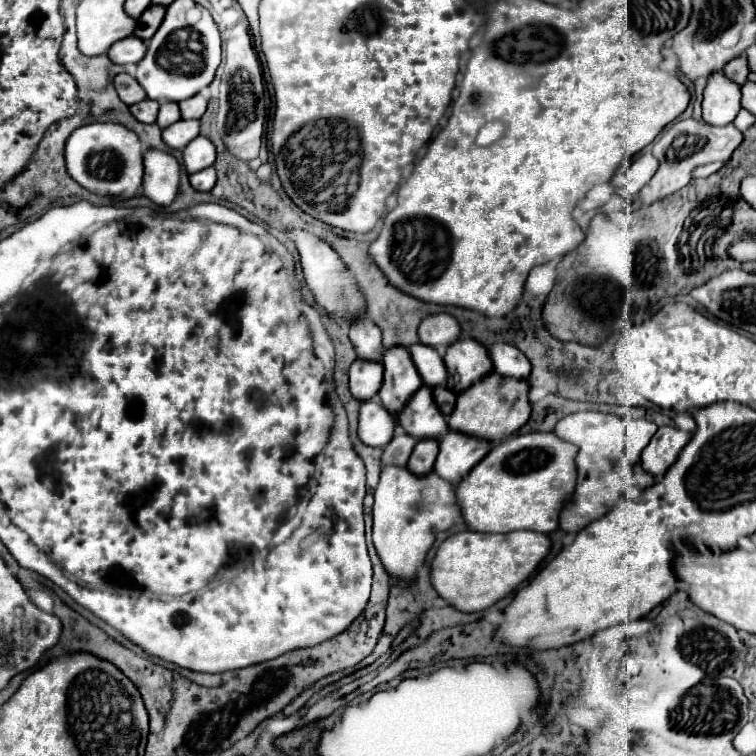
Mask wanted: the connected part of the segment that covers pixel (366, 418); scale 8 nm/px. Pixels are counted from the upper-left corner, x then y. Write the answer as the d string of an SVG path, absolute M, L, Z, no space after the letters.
M379 397L361 403L359 409L359 439L369 447L385 447L395 429L395 419L383 409Z

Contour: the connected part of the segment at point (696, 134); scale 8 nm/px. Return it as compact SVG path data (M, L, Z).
M677 119L653 143L653 155L661 161L661 165L659 165L657 173L651 177L651 181L641 189L639 201L643 205L651 205L651 203L683 189L691 181L693 167L713 163L713 161L727 161L731 157L731 153L735 151L735 147L741 143L741 139L743 139L743 133L737 131L733 123L729 123L725 127L713 127L713 125L693 121L693 119Z

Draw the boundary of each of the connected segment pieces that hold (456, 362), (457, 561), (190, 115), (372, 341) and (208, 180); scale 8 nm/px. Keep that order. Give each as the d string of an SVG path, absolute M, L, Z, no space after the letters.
M457 339L453 345L449 345L443 359L447 365L445 387L453 389L453 393L469 389L469 385L477 383L481 377L487 377L493 371L487 349L473 339Z
M461 531L447 537L437 549L431 565L431 583L443 599L451 601L455 609L465 613L485 611L521 587L549 553L549 535L537 531L513 531L505 535Z
M199 93L197 97L181 101L179 107L181 107L181 119L201 119L201 115L207 109L207 99Z
M359 317L353 321L349 329L349 339L355 347L357 359L365 361L379 361L383 345L381 345L381 331L375 323L371 323L367 317Z
M207 167L203 171L197 171L189 179L191 179L193 189L197 189L197 191L211 191L215 187L215 179L217 179L215 167Z

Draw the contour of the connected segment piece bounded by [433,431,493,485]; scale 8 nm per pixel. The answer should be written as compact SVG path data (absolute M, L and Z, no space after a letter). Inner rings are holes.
M449 431L439 441L439 455L433 471L451 485L457 485L457 481L467 477L473 465L477 465L491 447L493 445L487 441L477 441L475 437L465 437L461 433Z

